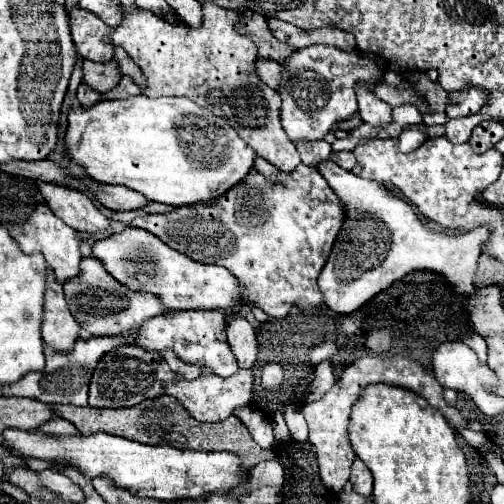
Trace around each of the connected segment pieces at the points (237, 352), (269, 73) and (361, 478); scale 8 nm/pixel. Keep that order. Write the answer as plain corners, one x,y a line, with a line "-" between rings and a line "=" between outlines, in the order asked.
242,315
230,317
228,343
238,361
238,367
242,369
254,367
256,355
258,355
258,341
256,341
254,327
=
258,57
258,61
256,61
256,75
260,77
260,81
270,85
272,89
276,89
276,85
280,83
280,69
282,69
282,65
272,59
=
356,457
352,463
352,473
350,473
350,481
354,485
354,491
370,497
372,495
372,473
368,471
368,467

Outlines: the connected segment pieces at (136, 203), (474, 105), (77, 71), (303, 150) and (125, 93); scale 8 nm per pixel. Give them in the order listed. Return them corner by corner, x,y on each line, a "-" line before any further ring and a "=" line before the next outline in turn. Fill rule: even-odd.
98,185
96,199
110,211
134,211
150,203
144,195
120,185
=
464,89
464,91
448,93
446,115
450,119
474,115
474,113
478,113
482,109
486,97
488,97
488,93
484,93
482,89
=
78,55
78,61
76,61
76,67
74,67
74,73
72,73
72,79
70,79
70,87
68,87
68,93
74,97
76,95
76,89
78,85
82,83
82,57
=
294,141
302,163
306,165
318,165
318,161
324,161
330,157
330,145
326,141
=
122,77
122,81
116,85
116,89
108,91
102,95
102,99
126,99
126,97
132,97
132,95
140,95
142,93
142,87
136,85
130,77

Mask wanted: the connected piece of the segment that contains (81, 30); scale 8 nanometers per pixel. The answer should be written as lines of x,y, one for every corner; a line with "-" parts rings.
84,9
70,11
70,29
78,53
90,61
110,61
114,57
114,45
110,39
112,29
104,25
94,13

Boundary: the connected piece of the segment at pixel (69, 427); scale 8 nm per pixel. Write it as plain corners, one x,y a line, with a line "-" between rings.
56,417
56,419
50,419
44,425
40,425
38,433
46,433
46,435
76,435
78,429
70,421
64,421
64,419

